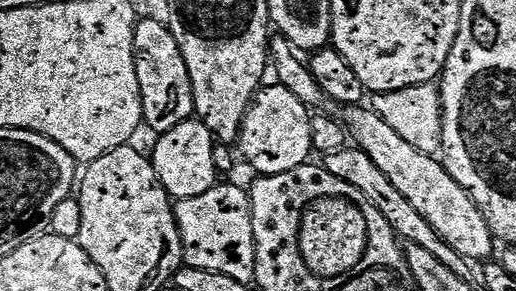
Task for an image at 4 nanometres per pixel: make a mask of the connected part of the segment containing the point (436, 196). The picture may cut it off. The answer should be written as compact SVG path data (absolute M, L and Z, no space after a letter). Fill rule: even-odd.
M343 106L340 112L340 122L358 150L372 157L380 173L384 173L384 177L388 177L388 181L392 181L392 185L396 185L396 189L408 197L416 213L420 213L420 217L424 217L424 221L428 221L428 225L440 233L446 244L468 261L486 261L493 256L490 254L494 251L496 240L490 226L484 221L469 191L465 191L446 172L435 156L420 153L420 149L412 149L412 145L408 145L408 141L404 141L404 137L400 137L400 133L396 133L396 129L392 129L392 125L388 125L388 121L381 119L369 106Z

